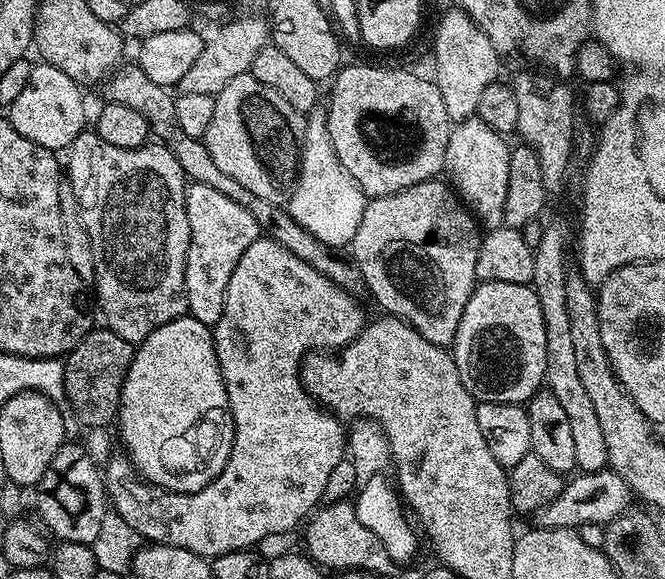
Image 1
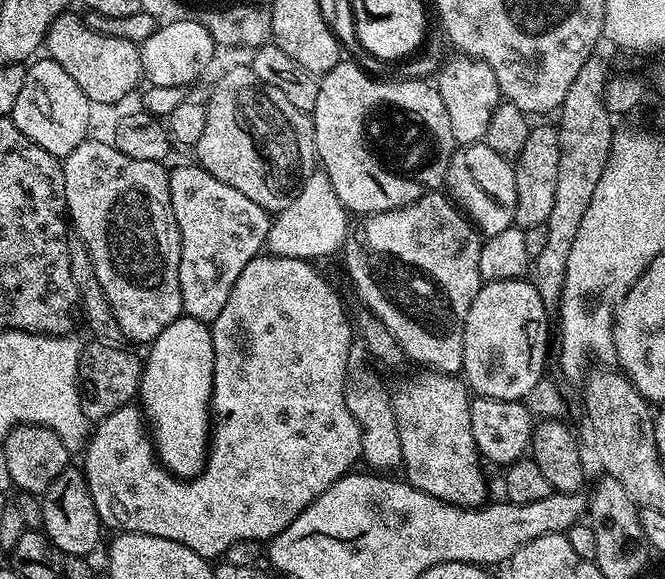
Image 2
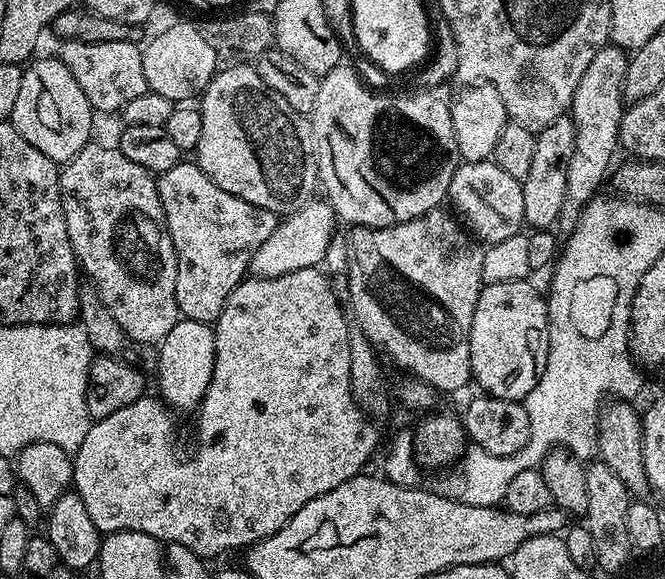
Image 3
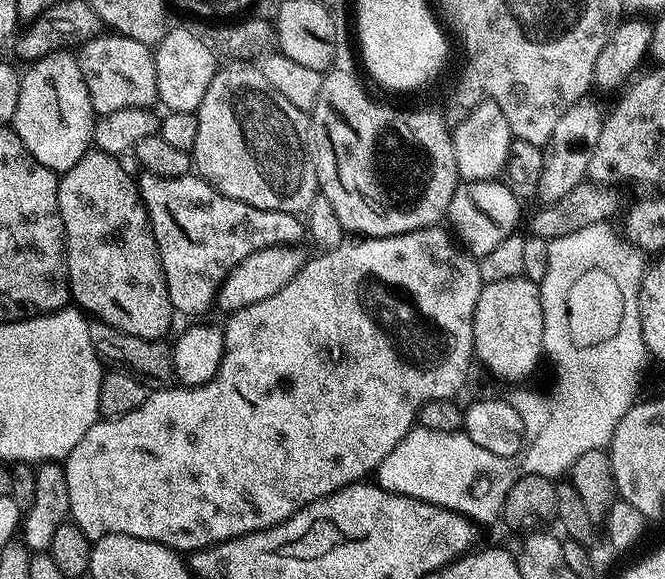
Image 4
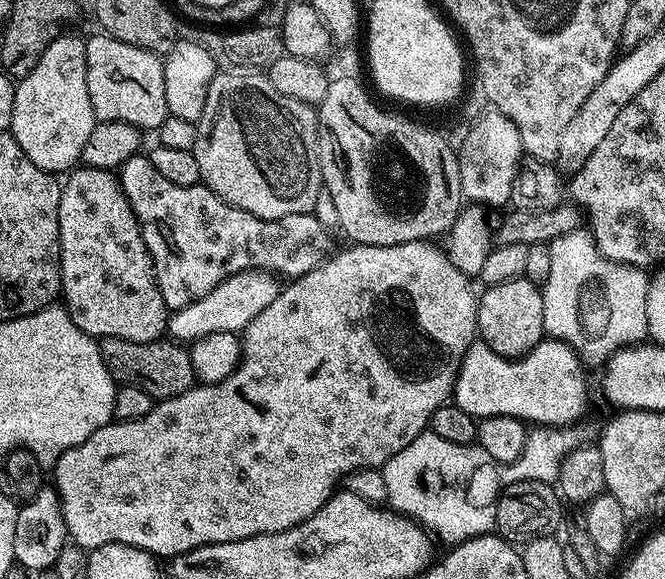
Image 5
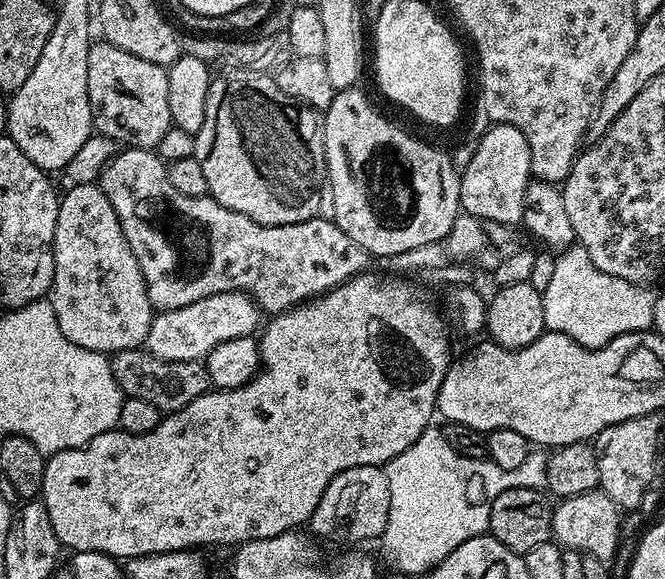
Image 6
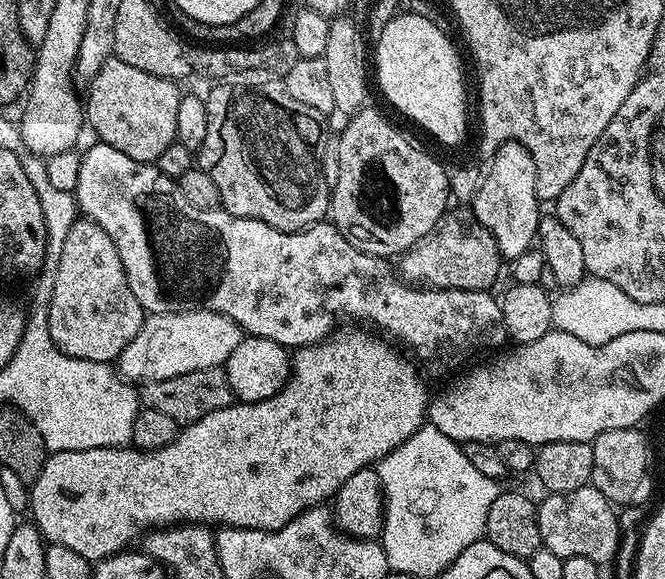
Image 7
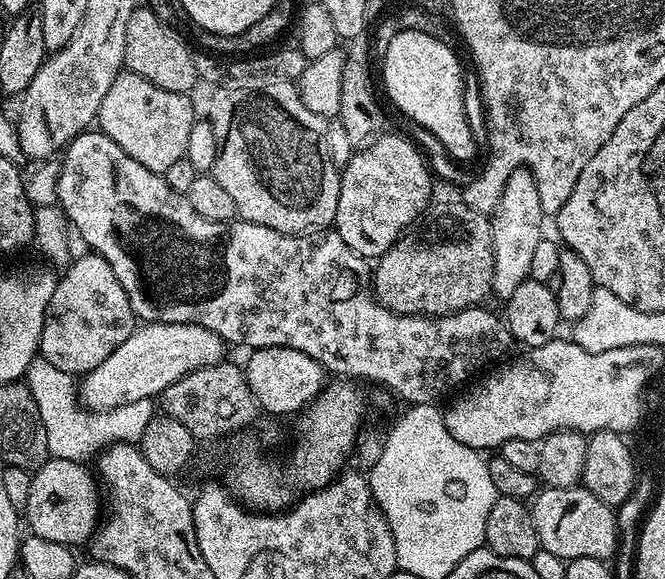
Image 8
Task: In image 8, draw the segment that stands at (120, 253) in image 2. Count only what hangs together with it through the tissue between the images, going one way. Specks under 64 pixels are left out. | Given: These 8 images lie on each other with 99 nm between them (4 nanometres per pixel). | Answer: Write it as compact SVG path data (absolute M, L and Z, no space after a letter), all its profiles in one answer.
M95 254L78 255L57 279L50 302L44 307L44 325L40 331L39 359L50 362L66 374L80 378L106 362L138 326L136 312L122 290L122 282L114 278L110 262Z

